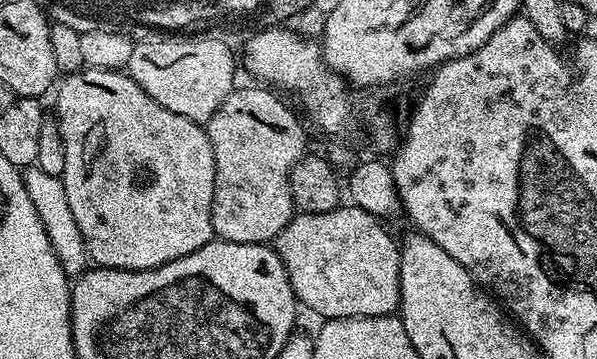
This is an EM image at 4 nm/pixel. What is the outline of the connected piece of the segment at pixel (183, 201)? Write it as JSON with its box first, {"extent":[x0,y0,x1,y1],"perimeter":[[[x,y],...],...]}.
{"extent":[54,67,214,271],"perimeter":[[[84,67],[72,75],[65,75],[55,88],[56,112],[54,118],[60,127],[62,145],[66,149],[66,169],[62,176],[66,189],[66,201],[70,201],[70,213],[74,213],[74,221],[78,221],[78,233],[82,233],[82,241],[88,250],[88,258],[97,267],[117,267],[123,271],[141,271],[166,265],[170,261],[178,261],[178,257],[186,257],[202,245],[212,242],[212,202],[214,201],[214,149],[210,145],[207,130],[201,124],[190,121],[178,113],[170,113],[170,109],[162,109],[158,101],[151,99],[131,75],[124,71],[107,71],[97,67]]]}

